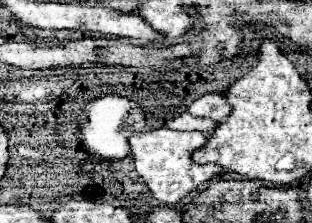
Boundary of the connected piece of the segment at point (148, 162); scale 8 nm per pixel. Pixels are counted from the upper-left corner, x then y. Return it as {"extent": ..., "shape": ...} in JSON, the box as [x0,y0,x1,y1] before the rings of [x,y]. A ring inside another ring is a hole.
{"extent":[130,127,222,207],"shape":[[[166,127],[152,129],[146,133],[136,133],[130,137],[130,145],[134,149],[134,159],[136,159],[136,171],[162,205],[170,205],[170,207],[176,205],[186,193],[194,189],[202,189],[206,181],[210,181],[214,175],[222,171],[216,163],[208,163],[208,165],[192,163],[190,153],[202,147],[206,141],[208,135],[202,131],[172,131]]]}

